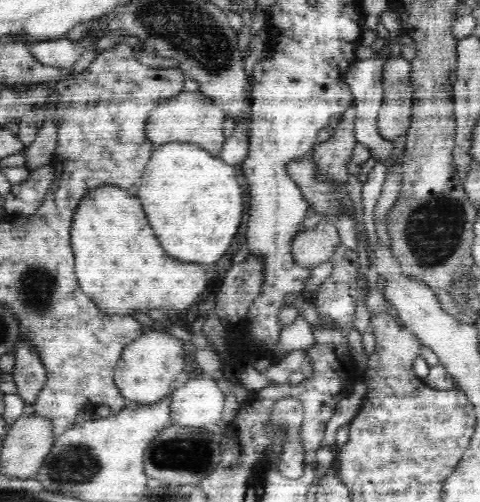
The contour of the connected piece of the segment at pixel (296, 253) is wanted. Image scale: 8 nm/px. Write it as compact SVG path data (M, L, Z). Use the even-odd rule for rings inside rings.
M322 219L313 228L296 233L292 241L292 256L297 265L312 269L330 261L340 244L334 222Z

